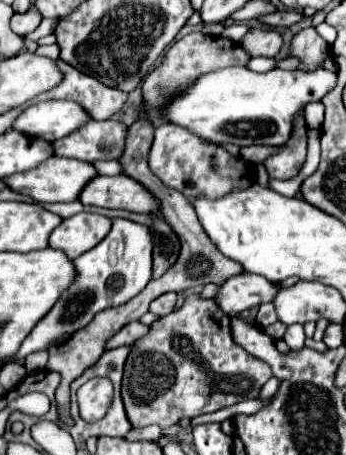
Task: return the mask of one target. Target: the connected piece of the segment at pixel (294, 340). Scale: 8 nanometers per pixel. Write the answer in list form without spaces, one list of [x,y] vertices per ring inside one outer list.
[[[292,324],[287,327],[286,333],[284,334],[284,342],[290,346],[292,352],[298,352],[304,348],[304,330],[302,330],[302,324]]]

